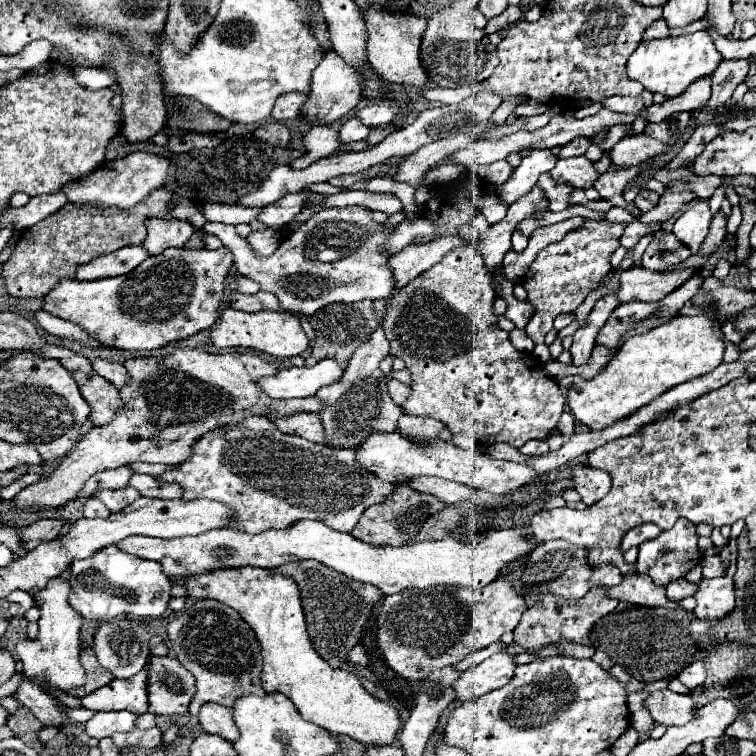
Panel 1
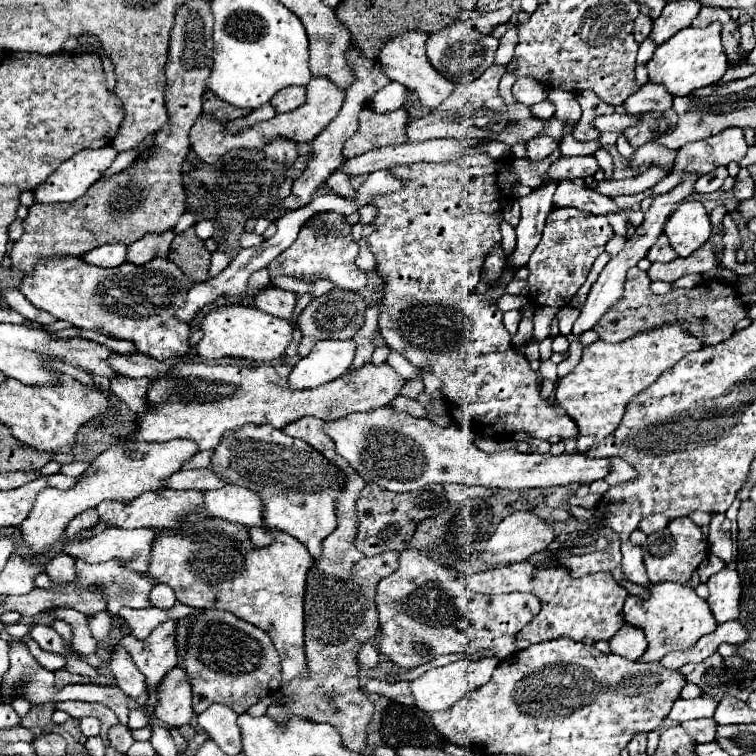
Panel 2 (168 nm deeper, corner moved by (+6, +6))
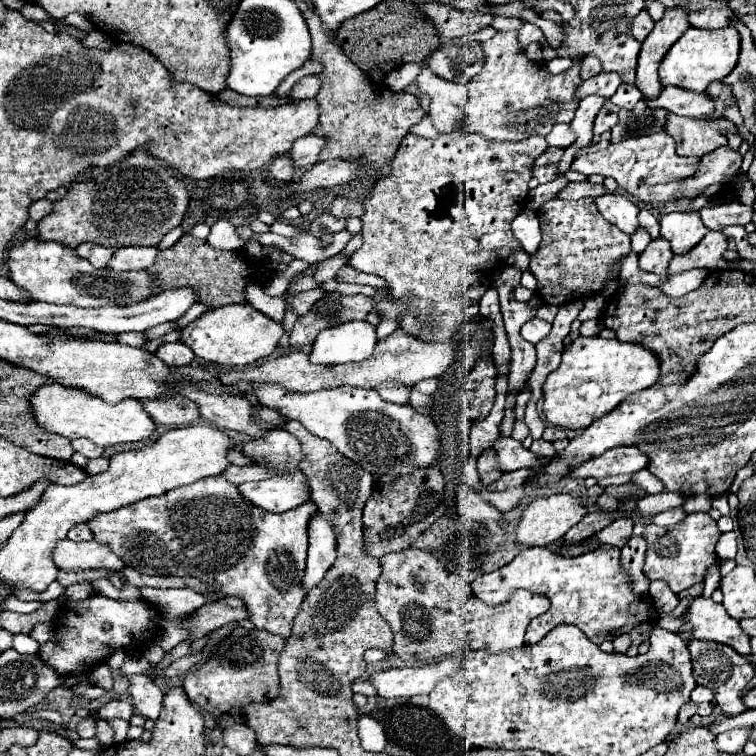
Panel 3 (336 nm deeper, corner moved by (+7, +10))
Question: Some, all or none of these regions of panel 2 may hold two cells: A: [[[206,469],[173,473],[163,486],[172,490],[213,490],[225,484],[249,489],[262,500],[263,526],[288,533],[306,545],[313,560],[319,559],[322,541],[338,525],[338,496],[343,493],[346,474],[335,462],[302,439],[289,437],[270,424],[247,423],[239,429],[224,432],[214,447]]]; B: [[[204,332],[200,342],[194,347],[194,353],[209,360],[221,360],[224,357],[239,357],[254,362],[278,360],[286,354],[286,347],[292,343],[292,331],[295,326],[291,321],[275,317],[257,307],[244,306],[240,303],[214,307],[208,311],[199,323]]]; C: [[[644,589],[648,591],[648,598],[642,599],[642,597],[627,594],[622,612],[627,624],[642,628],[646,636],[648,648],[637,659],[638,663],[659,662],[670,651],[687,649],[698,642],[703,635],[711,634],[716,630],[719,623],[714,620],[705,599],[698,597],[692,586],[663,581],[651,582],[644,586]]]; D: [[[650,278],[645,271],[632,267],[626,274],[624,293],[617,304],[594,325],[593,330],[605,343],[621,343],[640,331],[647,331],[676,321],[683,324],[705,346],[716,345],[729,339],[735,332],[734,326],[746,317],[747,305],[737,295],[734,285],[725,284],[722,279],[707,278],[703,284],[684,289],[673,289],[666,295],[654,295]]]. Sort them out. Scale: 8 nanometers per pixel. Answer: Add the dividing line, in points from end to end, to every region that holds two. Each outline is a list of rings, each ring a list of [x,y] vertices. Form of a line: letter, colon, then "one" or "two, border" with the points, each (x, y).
A: two, border (207, 467), (216, 476), (225, 483)
B: one
C: one
D: one

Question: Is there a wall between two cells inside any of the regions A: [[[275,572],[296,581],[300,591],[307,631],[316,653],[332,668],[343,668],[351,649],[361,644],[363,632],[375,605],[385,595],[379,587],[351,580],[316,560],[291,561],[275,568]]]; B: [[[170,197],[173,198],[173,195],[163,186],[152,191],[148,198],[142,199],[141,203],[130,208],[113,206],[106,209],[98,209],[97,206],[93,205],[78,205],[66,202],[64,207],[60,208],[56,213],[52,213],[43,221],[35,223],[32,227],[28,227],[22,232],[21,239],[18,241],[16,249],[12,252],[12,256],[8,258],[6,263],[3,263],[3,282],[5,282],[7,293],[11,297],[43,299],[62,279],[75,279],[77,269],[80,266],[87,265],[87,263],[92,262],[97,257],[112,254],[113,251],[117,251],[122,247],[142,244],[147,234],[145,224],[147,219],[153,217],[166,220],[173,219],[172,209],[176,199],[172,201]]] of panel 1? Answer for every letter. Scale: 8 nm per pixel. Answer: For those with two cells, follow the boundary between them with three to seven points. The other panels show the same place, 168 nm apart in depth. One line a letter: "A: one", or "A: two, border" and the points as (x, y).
A: one
B: one

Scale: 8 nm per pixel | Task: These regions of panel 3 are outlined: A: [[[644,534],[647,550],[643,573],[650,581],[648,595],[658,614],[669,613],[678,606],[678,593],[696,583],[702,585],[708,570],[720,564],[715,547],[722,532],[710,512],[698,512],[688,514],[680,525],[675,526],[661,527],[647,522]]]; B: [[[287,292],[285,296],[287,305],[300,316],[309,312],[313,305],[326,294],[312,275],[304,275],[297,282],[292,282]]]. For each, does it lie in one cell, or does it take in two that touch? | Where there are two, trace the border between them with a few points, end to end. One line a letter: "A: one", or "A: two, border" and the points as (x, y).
A: two, border (650, 581), (660, 579), (676, 594)
B: two, border (319, 287), (317, 286), (291, 295), (288, 294)

